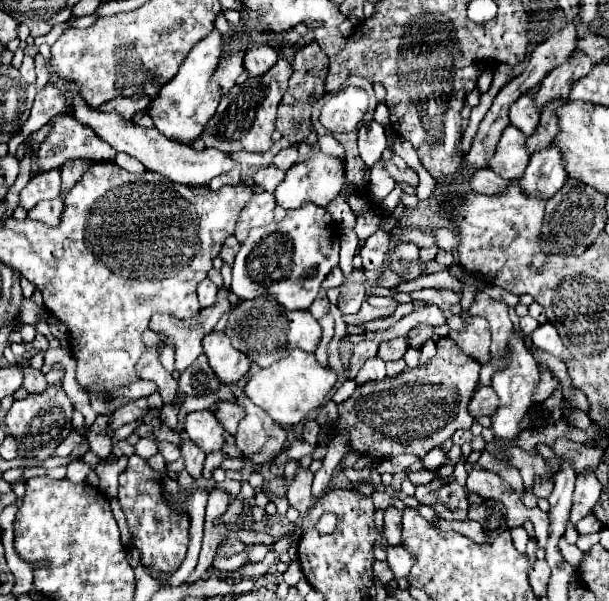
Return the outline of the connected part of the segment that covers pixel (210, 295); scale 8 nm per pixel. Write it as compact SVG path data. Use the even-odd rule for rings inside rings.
M204 279L198 285L198 301L200 301L200 307L204 309L208 305L214 305L216 303L216 297L218 297L218 287L210 279Z

